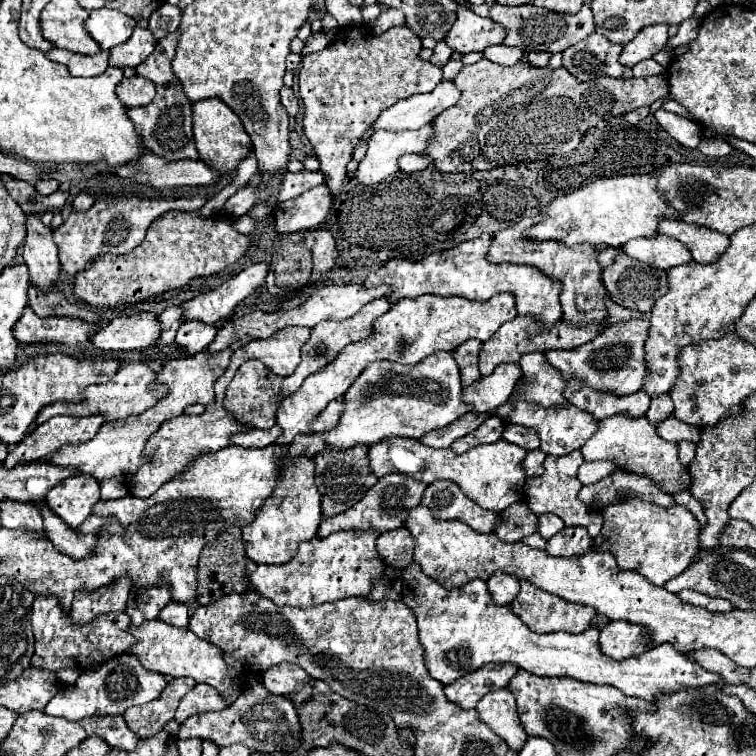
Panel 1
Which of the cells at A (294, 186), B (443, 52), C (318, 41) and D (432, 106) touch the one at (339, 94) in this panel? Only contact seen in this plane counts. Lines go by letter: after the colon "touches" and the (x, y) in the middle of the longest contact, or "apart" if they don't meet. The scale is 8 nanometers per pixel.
A: touches (323, 176)
B: touches (434, 64)
C: touches (316, 51)
D: touches (395, 104)

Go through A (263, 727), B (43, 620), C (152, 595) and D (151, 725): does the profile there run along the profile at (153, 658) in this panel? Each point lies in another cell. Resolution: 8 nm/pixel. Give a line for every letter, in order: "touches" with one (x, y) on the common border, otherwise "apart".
A: touches (238, 696)
B: touches (134, 636)
C: touches (144, 621)
D: touches (184, 677)

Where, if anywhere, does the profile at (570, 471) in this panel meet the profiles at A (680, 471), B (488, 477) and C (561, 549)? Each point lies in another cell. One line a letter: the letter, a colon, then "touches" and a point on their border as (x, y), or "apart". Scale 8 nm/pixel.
A: touches (581, 455)
B: touches (523, 490)
C: touches (582, 526)

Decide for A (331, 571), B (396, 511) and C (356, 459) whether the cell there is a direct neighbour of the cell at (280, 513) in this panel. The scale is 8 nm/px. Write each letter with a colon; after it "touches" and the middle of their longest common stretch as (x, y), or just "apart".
A: touches (291, 558)
B: touches (318, 525)
C: touches (318, 487)

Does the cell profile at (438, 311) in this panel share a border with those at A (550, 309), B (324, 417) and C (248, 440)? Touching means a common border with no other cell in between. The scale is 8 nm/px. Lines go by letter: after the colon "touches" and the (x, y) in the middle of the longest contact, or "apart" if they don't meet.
A: touches (463, 297)
B: touches (321, 410)
C: touches (281, 432)

